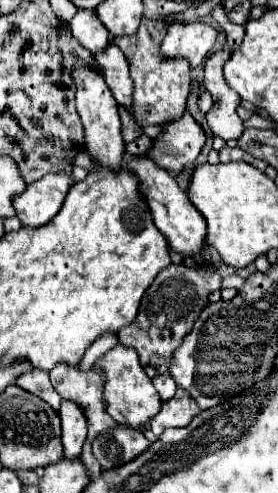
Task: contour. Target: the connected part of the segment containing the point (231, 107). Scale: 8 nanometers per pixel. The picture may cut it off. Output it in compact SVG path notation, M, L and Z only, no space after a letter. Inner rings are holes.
M224 43L216 53L212 53L204 65L204 81L206 89L214 99L212 109L206 113L206 121L214 135L222 139L238 139L244 131L240 117L236 115L236 107L240 105L240 95L228 87L222 75L224 63L230 59L232 49Z

